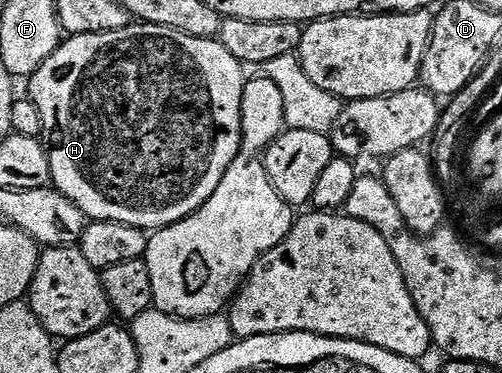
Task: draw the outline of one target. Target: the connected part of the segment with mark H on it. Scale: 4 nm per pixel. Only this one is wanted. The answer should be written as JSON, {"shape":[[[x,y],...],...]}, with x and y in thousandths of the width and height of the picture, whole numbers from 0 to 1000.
{"shape":[[[265,62],[241,83],[201,83],[193,94],[135,97],[120,107],[118,123],[74,180],[74,190],[58,209],[62,225],[60,271],[82,298],[86,365],[94,394],[98,448],[102,450],[102,496],[118,509],[129,534],[145,542],[181,592],[223,592],[249,598],[287,619],[325,614],[331,603],[369,587],[378,571],[390,571],[432,512],[432,491],[456,458],[456,437],[476,413],[484,381],[484,300],[480,298],[480,255],[488,214],[486,177],[476,172],[456,137],[432,105],[384,105],[384,94],[369,94],[361,83],[345,83],[345,72],[289,67]]]}

